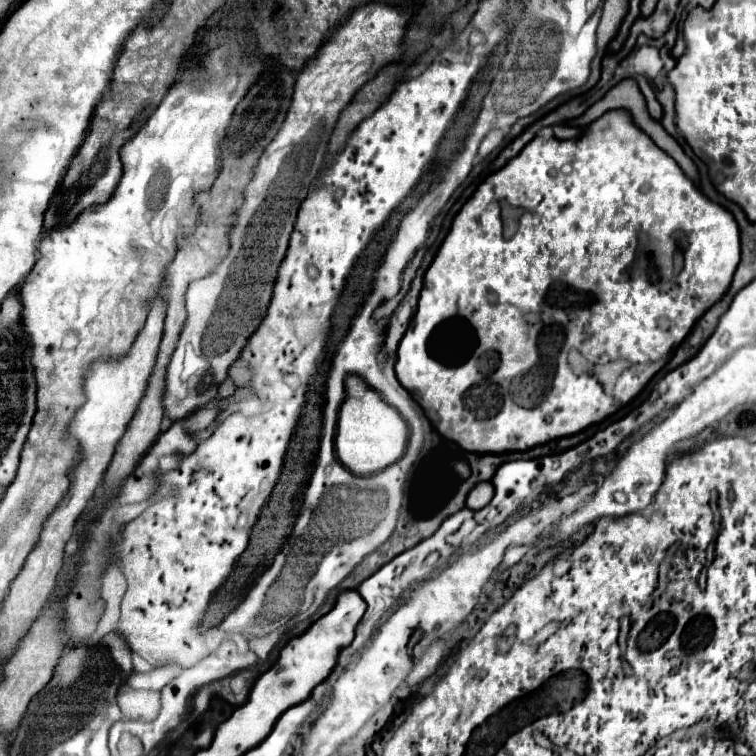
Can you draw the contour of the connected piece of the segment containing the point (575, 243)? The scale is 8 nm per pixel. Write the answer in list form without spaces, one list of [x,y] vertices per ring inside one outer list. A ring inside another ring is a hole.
[[[613,109],[597,121],[593,121],[585,133],[577,139],[543,139],[535,137],[513,157],[503,169],[487,177],[475,195],[463,205],[453,219],[451,231],[445,237],[437,257],[425,273],[417,313],[401,339],[395,363],[395,375],[399,383],[421,405],[431,425],[451,441],[457,441],[465,451],[501,455],[507,451],[527,451],[547,441],[569,437],[585,427],[599,423],[627,405],[649,379],[671,359],[671,353],[689,335],[695,321],[717,303],[729,289],[733,273],[739,263],[739,227],[729,211],[709,201],[679,169],[679,165],[643,133],[627,109]],[[677,231],[687,235],[687,247],[683,249],[683,267],[677,271]],[[593,367],[611,367],[611,387],[603,387],[595,377]]]

